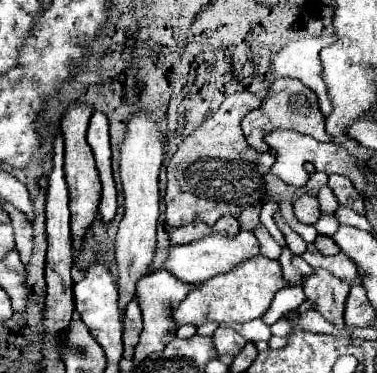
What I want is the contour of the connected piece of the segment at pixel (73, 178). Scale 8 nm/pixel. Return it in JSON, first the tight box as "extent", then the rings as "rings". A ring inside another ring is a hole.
{"extent":[61,105,101,249],"rings":[[[75,105],[73,109],[69,109],[65,113],[63,123],[61,123],[61,133],[63,133],[63,139],[65,139],[65,165],[63,165],[63,169],[65,169],[67,189],[69,189],[71,239],[73,239],[73,247],[75,249],[81,247],[89,225],[97,217],[97,205],[101,201],[101,183],[99,183],[99,177],[97,177],[97,169],[95,169],[91,147],[89,147],[89,143],[85,139],[87,127],[89,127],[89,117],[91,117],[91,107]]]}

